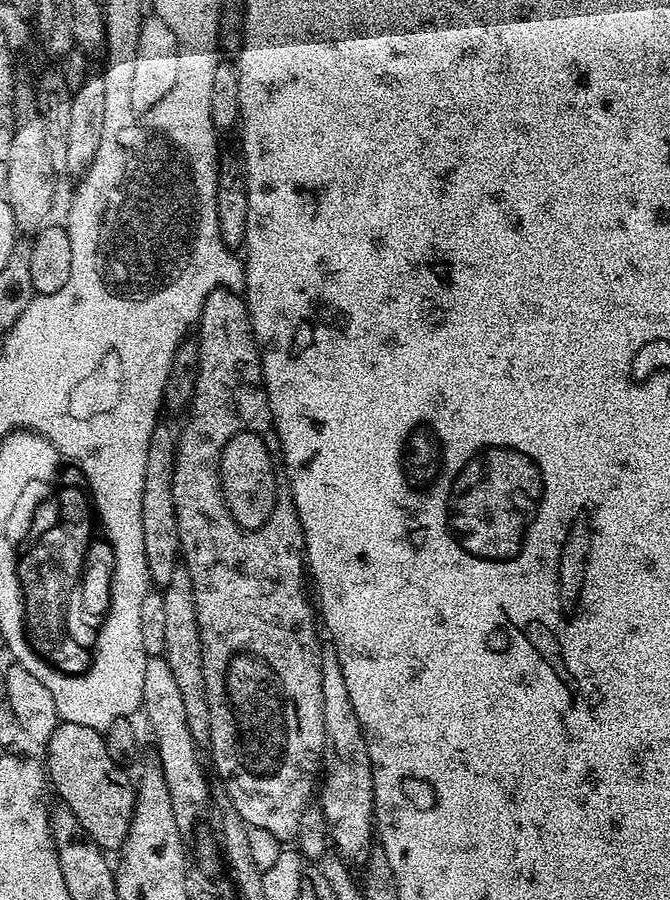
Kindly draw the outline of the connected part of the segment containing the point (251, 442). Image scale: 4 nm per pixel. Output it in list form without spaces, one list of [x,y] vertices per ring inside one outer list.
[[[240,431],[232,435],[220,455],[220,486],[228,512],[244,531],[256,531],[270,518],[279,488],[274,462],[261,433]]]

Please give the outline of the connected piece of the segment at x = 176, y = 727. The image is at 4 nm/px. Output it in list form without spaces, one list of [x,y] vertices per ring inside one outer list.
[[[163,655],[149,656],[146,662],[146,674],[142,681],[142,716],[148,719],[148,724],[156,735],[156,748],[160,751],[158,763],[164,774],[166,790],[170,790],[174,822],[178,822],[180,833],[188,834],[208,804],[208,780],[204,777],[203,766],[200,765],[201,749],[190,734],[190,722],[186,716],[186,705],[182,702],[182,690],[178,690],[177,680]]]

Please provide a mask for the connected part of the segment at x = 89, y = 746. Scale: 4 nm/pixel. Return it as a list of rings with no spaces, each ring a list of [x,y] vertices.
[[[61,722],[50,734],[46,751],[46,771],[55,795],[60,795],[59,803],[82,822],[82,830],[99,848],[123,848],[136,805],[136,786],[133,777],[128,777],[129,769],[110,758],[101,729]]]

